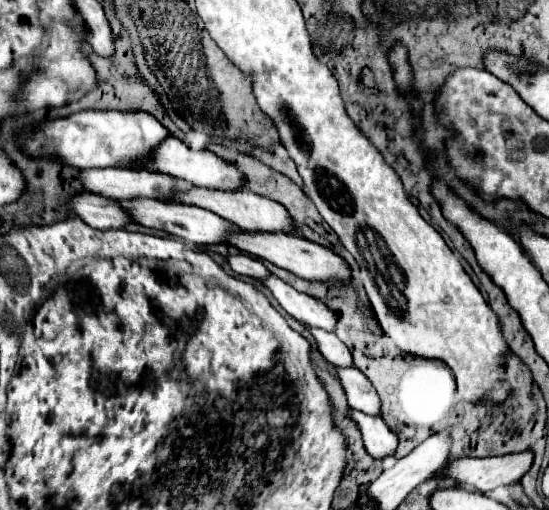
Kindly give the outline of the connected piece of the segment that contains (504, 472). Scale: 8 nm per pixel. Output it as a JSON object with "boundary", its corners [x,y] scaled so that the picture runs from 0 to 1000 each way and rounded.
{"boundary":[[[971,882],[945,890],[891,894],[891,898],[840,898],[818,902],[796,929],[818,933],[843,957],[865,957],[872,965],[894,965],[905,953],[927,953],[945,945],[971,910]]]}

